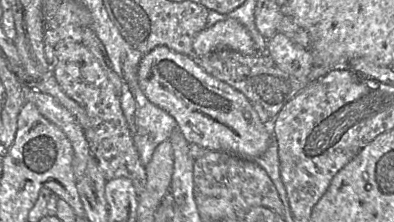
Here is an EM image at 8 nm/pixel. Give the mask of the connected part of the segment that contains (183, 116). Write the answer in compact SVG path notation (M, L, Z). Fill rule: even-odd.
M159 46L143 55L139 86L146 97L169 113L190 144L255 160L270 146L270 123L264 122L244 94L208 74L194 58Z

